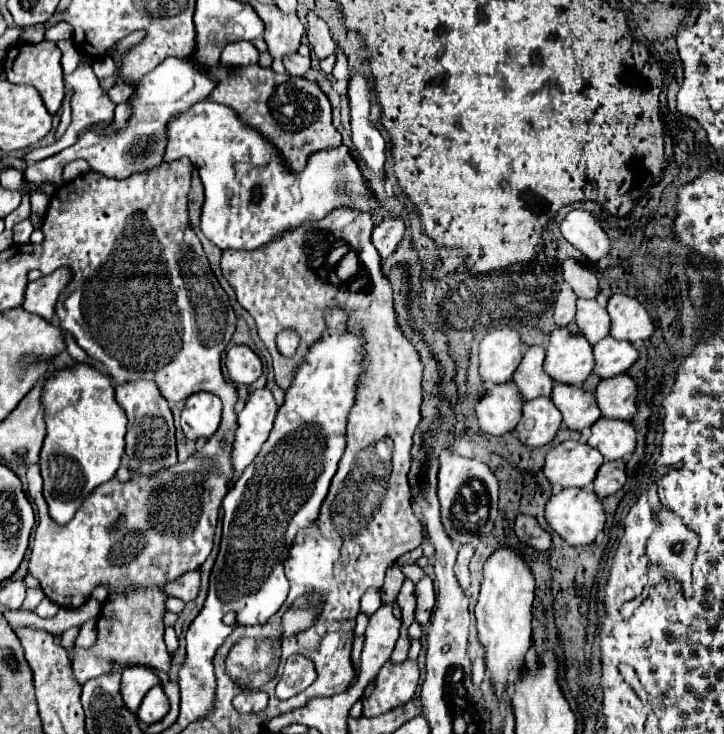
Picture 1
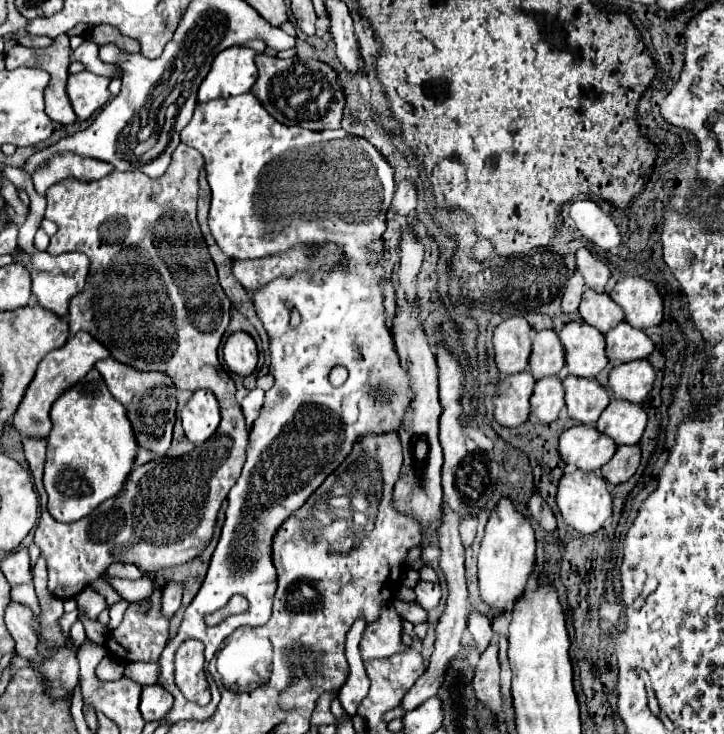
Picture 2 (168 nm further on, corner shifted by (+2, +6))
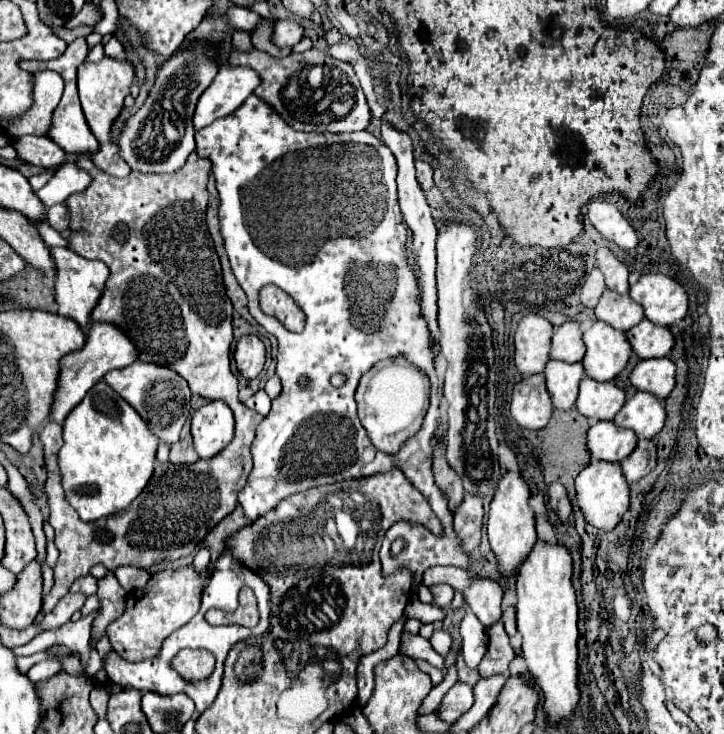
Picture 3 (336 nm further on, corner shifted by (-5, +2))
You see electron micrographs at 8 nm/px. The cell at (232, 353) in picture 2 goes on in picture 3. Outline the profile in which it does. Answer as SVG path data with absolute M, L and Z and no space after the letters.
M250 334L250 336L242 336L236 344L234 350L234 360L236 360L236 368L244 378L256 378L262 368L264 368L264 344L260 342L258 336Z

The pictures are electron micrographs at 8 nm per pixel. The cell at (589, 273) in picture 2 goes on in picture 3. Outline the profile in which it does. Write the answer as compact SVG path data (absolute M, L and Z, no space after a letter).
M600 248L596 252L596 266L602 270L604 278L606 278L606 286L610 290L616 290L618 294L626 294L628 292L628 268L626 264L622 264L608 248Z

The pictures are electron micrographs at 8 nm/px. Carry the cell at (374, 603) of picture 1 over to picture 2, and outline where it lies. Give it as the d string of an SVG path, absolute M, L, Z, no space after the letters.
M357 618L347 634L347 646L345 646L351 674L339 690L339 702L347 710L349 716L357 714L357 708L369 690L369 678L365 674L365 666L363 666L361 654L359 654L359 640L363 636L363 630L365 630L365 618Z

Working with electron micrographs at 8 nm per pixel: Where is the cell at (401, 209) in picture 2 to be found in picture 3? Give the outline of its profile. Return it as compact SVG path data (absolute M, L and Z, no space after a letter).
M416 162L416 178L418 178L422 190L428 192L434 186L434 182L432 182L432 166L428 162Z

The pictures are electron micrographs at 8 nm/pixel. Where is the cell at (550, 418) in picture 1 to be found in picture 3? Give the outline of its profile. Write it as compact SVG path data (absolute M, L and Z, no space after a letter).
M550 360L546 364L546 386L548 386L548 392L552 396L552 402L558 410L570 410L576 402L576 396L578 396L578 384L580 380L584 378L584 366L582 362L562 362L562 360Z

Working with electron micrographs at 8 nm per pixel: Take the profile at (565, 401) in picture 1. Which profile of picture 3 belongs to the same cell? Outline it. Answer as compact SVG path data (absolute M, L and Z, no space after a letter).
M582 378L580 394L576 400L578 412L586 418L612 420L626 402L626 394L614 382L598 382L594 378Z

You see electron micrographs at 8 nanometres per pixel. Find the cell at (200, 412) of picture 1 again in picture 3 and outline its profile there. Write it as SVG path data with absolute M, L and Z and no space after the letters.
M208 402L192 416L194 448L202 460L218 456L234 438L234 414L226 402Z

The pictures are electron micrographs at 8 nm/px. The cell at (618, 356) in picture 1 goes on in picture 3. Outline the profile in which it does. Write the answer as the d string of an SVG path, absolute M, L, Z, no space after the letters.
M642 320L626 332L628 342L638 358L664 358L674 348L674 334L666 326L654 326L650 320Z

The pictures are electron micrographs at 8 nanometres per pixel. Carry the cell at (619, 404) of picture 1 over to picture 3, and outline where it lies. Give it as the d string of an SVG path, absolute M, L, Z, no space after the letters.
M670 358L640 360L630 374L630 382L638 390L656 394L664 400L676 386L676 364Z

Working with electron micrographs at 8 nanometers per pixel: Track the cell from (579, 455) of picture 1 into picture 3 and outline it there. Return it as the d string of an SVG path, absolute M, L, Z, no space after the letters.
M612 420L598 422L588 430L588 448L594 460L622 462L628 458L638 444L634 430L614 426Z

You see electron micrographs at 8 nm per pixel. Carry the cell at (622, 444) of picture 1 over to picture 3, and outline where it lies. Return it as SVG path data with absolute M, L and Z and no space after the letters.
M636 392L614 418L618 426L634 430L638 438L654 438L662 430L664 420L664 400L648 392Z

